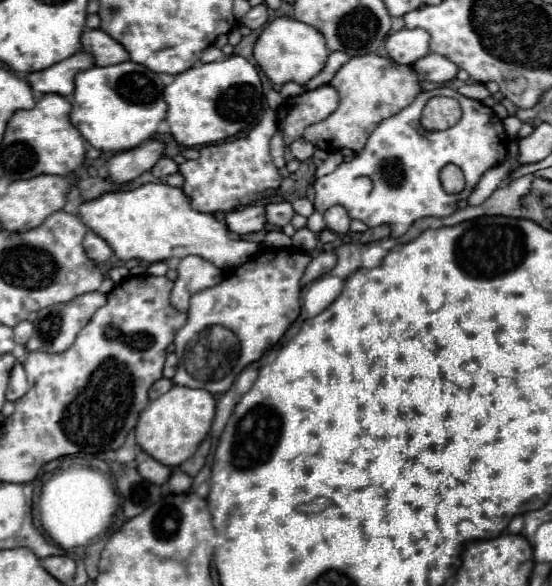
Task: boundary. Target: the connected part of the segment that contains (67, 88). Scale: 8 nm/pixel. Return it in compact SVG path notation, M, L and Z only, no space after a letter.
M78 51L76 55L60 63L54 63L48 69L32 71L22 77L30 83L32 91L36 93L58 93L58 95L70 97L74 91L74 75L90 67L94 67L94 61L90 61L90 55Z

